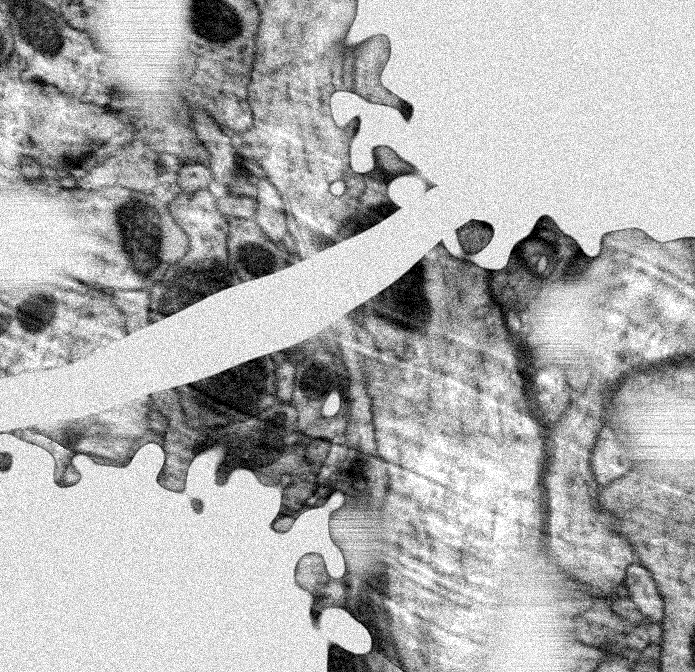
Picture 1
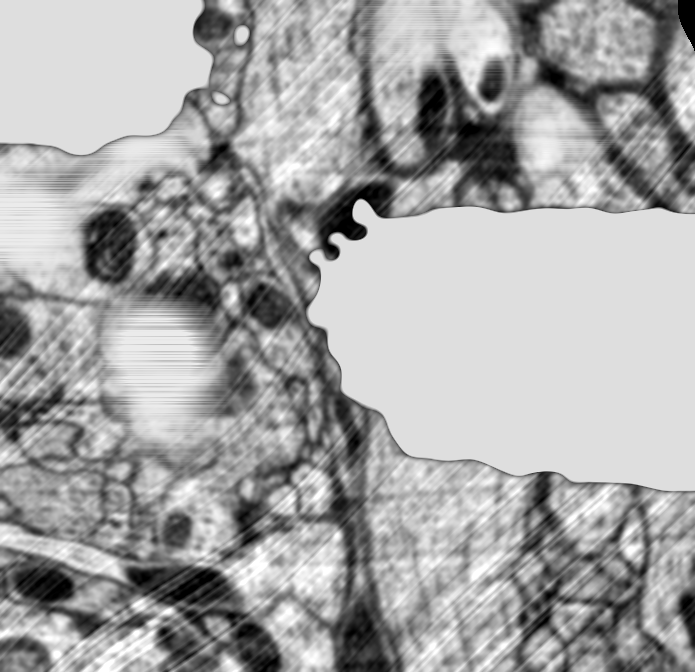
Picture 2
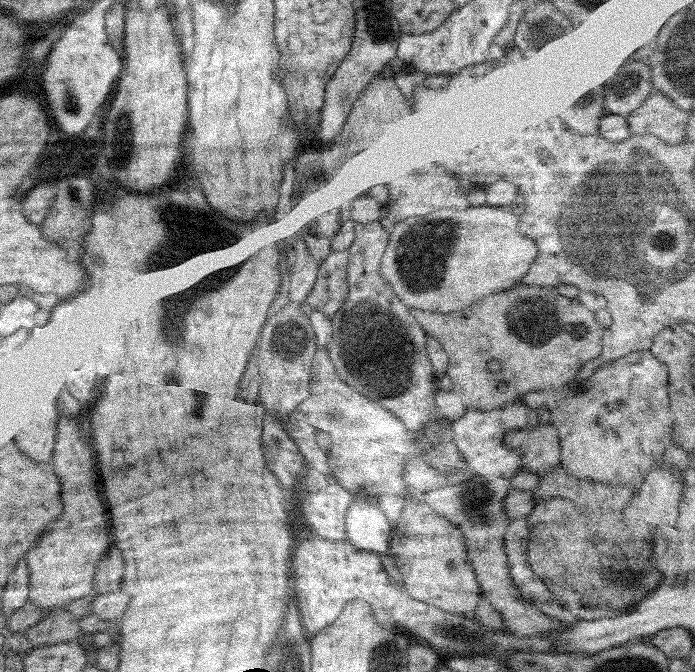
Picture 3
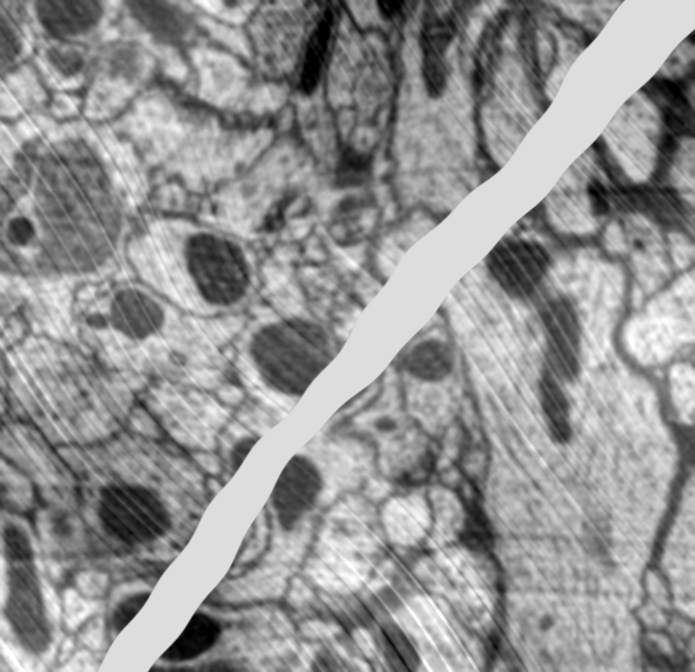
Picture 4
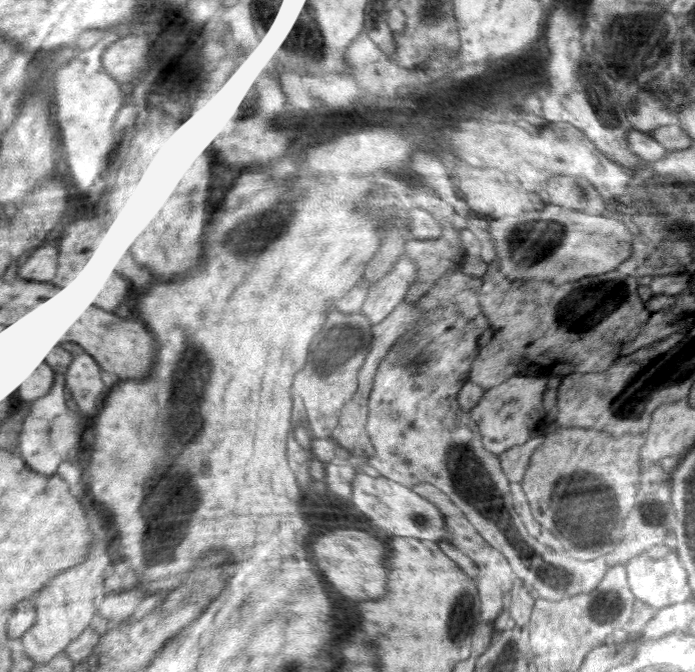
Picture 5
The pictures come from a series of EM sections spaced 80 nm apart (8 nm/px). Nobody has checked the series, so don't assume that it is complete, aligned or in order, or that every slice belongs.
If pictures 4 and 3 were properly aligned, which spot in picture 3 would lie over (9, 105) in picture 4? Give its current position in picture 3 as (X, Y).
(675, 128)

